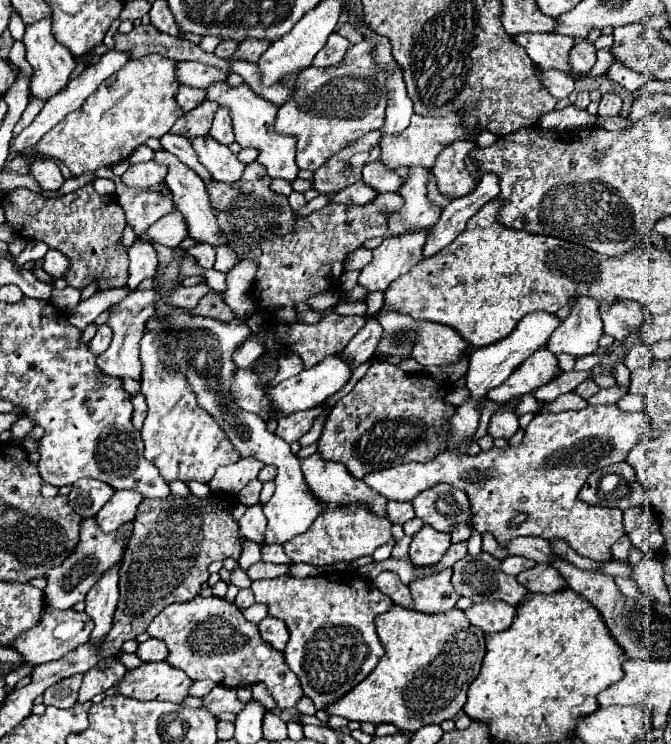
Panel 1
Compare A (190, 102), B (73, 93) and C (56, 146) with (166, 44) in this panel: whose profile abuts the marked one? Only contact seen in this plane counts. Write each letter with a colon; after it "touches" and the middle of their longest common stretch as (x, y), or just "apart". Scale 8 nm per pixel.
A: apart
B: touches (123, 51)
C: touches (156, 53)

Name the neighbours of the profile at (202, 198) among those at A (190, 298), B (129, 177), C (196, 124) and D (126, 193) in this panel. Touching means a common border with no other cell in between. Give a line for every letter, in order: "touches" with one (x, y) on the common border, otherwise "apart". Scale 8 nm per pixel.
A: apart
B: touches (164, 165)
C: apart
D: touches (173, 199)

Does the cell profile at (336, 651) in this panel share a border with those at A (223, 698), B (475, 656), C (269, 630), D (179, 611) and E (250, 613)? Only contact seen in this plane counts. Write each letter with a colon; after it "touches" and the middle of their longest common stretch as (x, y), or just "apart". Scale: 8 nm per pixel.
A: apart
B: touches (378, 662)
C: touches (286, 629)
D: touches (294, 673)
E: touches (264, 605)

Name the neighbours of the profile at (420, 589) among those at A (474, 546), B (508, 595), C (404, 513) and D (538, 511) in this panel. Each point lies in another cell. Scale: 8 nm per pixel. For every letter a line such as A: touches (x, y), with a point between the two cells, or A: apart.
A: apart
B: touches (453, 585)
C: apart
D: apart

